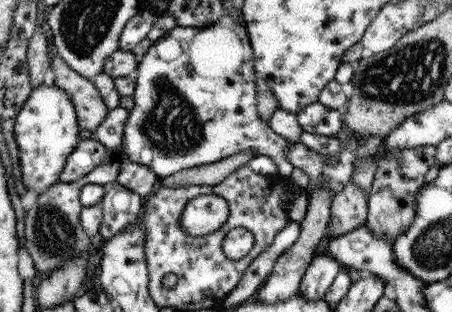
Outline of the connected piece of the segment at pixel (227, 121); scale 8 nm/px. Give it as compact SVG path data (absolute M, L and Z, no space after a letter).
M223 18L221 23L207 30L181 27L172 29L148 48L132 77L135 83L134 107L129 111L121 145L129 161L145 165L161 179L185 169L256 150L257 155L271 157L276 162L279 175L289 177L294 167L285 151L294 143L289 143L288 139L272 131L268 121L263 121L259 116L257 76L253 49L244 22L236 18Z

